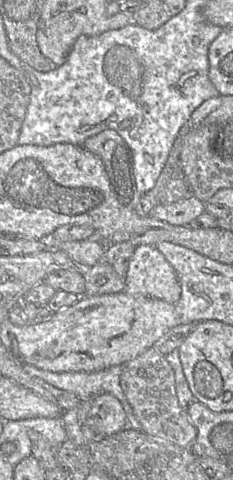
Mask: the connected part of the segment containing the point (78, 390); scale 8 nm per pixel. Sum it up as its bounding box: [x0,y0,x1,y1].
[24,364,142,431]

